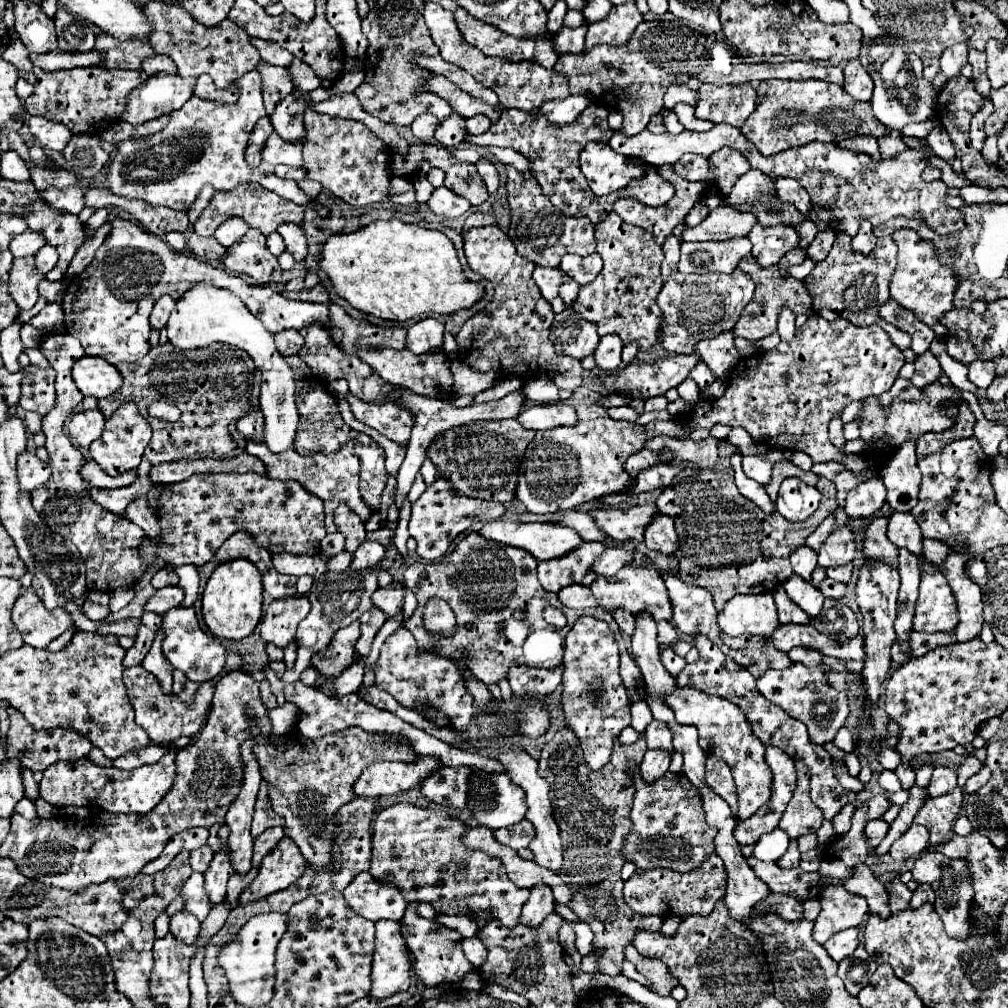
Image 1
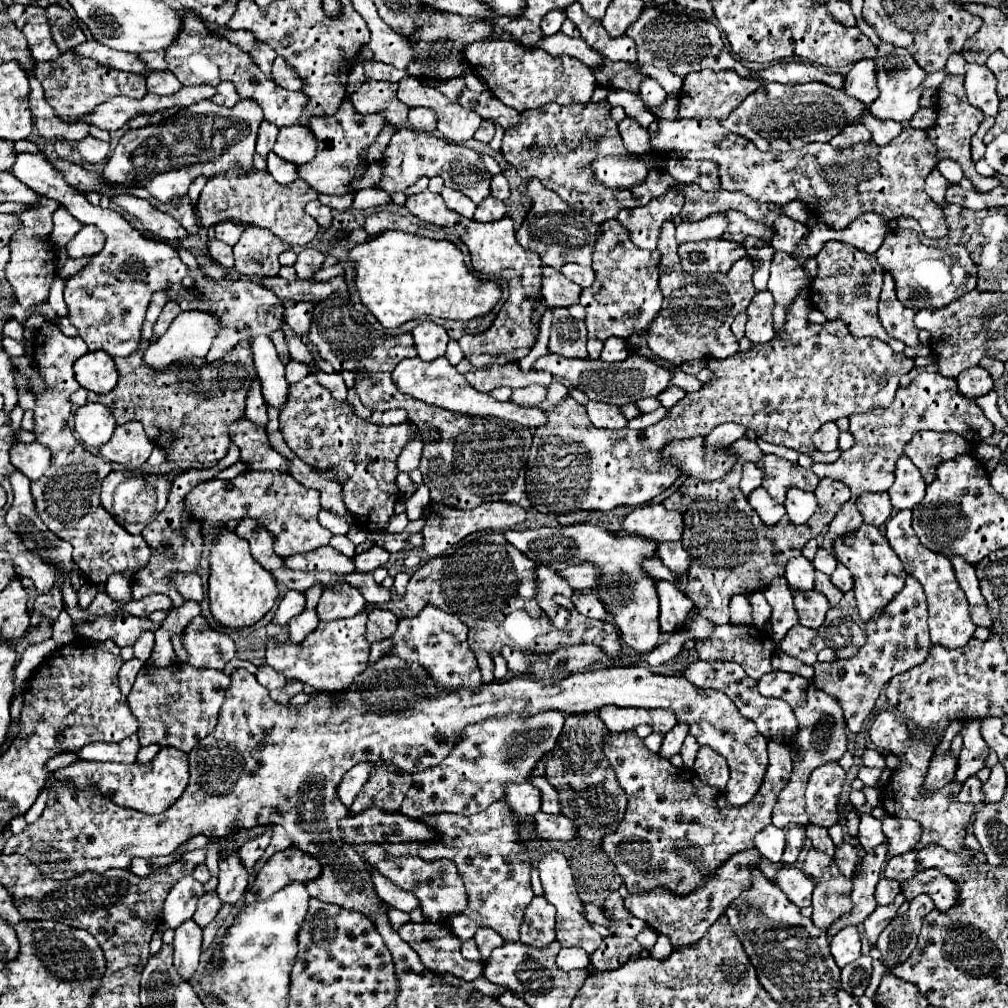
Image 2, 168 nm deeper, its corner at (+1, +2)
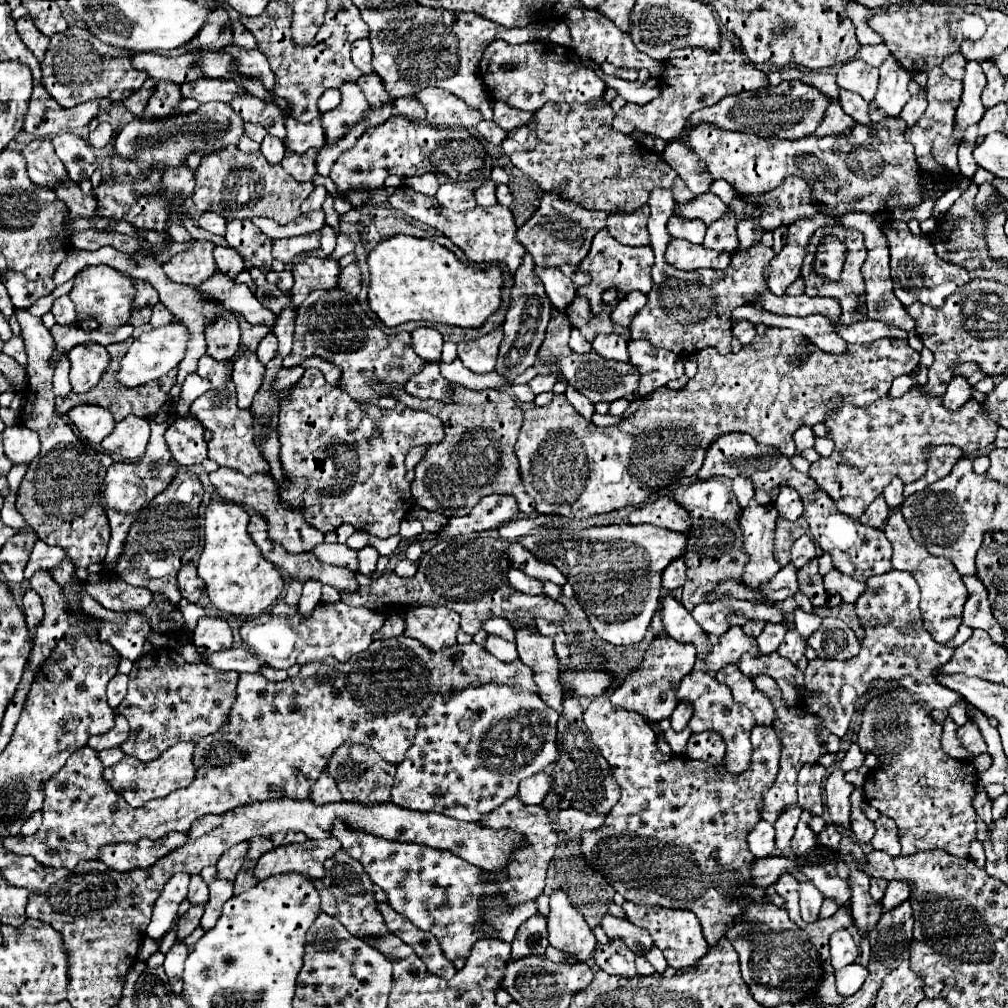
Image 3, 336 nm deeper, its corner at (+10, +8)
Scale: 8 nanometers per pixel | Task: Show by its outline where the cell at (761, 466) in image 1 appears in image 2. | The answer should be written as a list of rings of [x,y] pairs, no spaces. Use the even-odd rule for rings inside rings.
[[[744,463],[744,473],[742,473],[742,481],[740,481],[740,489],[742,489],[744,497],[748,497],[760,485],[762,485],[762,471],[754,463]]]

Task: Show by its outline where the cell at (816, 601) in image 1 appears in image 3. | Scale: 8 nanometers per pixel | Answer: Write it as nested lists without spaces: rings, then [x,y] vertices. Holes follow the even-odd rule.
[[[797,607],[797,609],[793,611],[793,625],[795,625],[795,629],[801,633],[801,637],[807,639],[813,631],[819,629],[821,617],[819,617],[817,613],[807,613],[807,611],[803,611],[801,607]]]

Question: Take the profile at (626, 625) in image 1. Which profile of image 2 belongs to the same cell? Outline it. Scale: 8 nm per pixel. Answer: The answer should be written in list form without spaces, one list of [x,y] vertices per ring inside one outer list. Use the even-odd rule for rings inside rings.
[[[572,593],[572,605],[576,607],[578,613],[586,615],[586,617],[594,617],[594,619],[604,619],[608,615],[604,603],[594,595],[594,593],[588,593],[588,595],[582,595],[582,593]]]

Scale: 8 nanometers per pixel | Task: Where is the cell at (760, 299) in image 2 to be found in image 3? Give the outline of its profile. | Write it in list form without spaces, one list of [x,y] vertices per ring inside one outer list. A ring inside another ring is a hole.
[[[737,321],[737,323],[733,323],[731,331],[733,331],[733,335],[735,335],[743,345],[751,343],[751,341],[755,339],[755,335],[757,335],[757,333],[755,333],[755,325],[749,323],[749,321]]]

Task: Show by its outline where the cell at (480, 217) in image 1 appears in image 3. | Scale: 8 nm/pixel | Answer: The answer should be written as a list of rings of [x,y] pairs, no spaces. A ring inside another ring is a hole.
[[[487,181],[483,183],[477,191],[475,191],[475,201],[479,207],[491,207],[497,203],[495,199],[495,183],[493,181]]]

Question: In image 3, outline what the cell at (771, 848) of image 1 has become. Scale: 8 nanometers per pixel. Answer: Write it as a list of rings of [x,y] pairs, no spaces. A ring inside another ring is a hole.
[[[759,821],[747,835],[749,849],[755,857],[769,857],[775,851],[775,829],[767,821]]]

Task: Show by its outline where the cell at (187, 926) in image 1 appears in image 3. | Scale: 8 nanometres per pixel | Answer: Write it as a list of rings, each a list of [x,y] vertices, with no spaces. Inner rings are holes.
[[[177,939],[173,943],[173,947],[169,949],[169,953],[165,953],[163,967],[165,967],[167,975],[169,975],[169,981],[171,981],[171,987],[173,987],[175,993],[181,993],[181,981],[179,981],[179,977],[183,975],[183,963],[187,959],[187,953],[189,953],[187,945],[181,939]]]

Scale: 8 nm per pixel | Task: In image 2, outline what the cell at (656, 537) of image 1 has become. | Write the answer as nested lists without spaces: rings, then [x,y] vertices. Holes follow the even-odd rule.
[[[672,541],[662,543],[660,545],[660,559],[676,577],[686,575],[690,569],[690,555],[684,551],[684,547],[680,543],[672,543]]]

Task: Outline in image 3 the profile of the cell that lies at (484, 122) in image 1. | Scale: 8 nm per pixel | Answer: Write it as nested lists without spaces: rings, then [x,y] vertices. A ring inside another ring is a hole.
[[[481,121],[473,131],[491,145],[501,145],[501,141],[507,137],[507,131],[499,129],[499,125],[495,125],[493,121]]]

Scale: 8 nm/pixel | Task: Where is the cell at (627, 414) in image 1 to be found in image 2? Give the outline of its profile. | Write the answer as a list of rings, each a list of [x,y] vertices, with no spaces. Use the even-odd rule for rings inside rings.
[[[586,401],[586,413],[594,427],[602,429],[624,429],[628,419],[618,411],[618,407],[608,407],[598,401]]]

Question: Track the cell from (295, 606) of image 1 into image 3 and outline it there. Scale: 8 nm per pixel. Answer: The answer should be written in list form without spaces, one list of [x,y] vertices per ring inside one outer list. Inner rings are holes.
[[[291,581],[289,583],[289,587],[287,587],[287,593],[285,593],[285,597],[283,597],[283,601],[287,603],[287,605],[297,605],[299,603],[299,597],[301,597],[301,583],[299,581]]]

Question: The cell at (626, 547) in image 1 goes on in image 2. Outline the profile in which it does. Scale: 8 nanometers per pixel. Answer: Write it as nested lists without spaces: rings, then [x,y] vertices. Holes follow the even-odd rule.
[[[582,563],[576,567],[566,567],[566,569],[558,571],[558,575],[562,579],[566,579],[574,591],[580,591],[586,587],[590,589],[596,585],[596,571],[592,571],[592,567],[588,567],[588,563]]]

